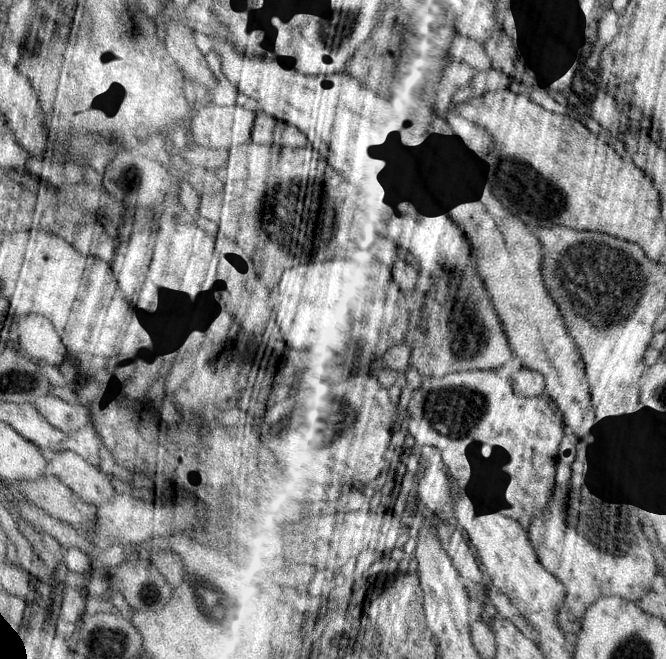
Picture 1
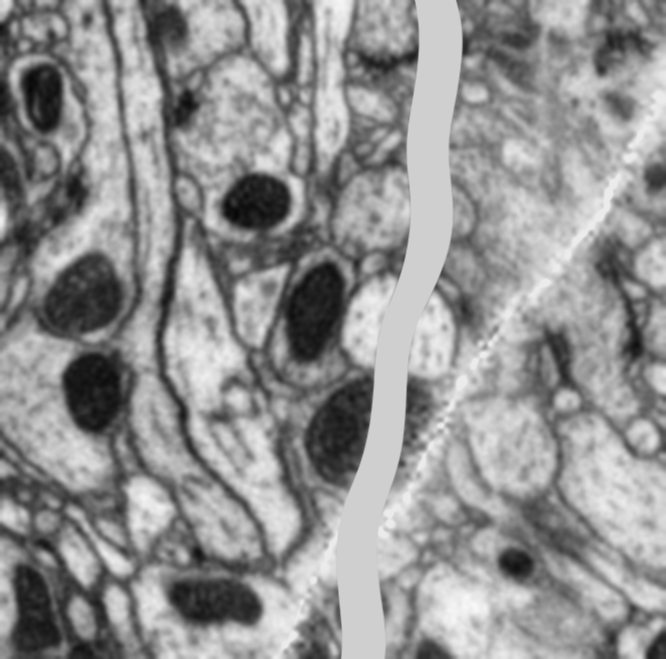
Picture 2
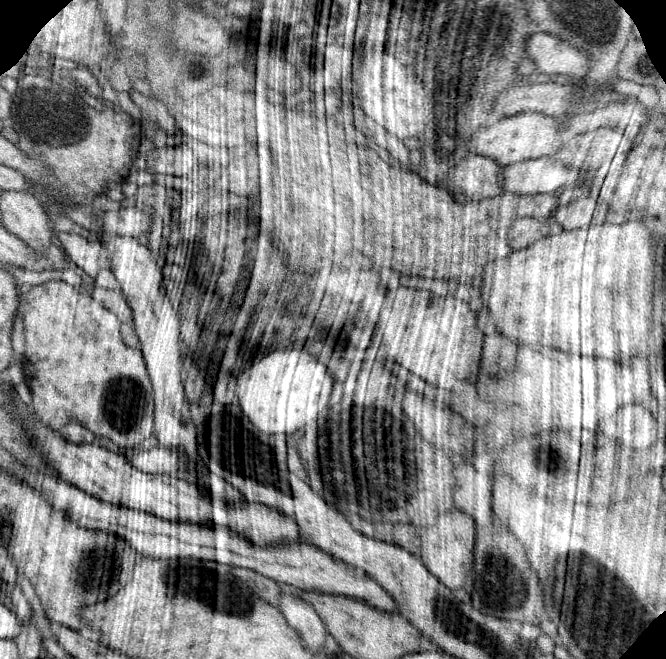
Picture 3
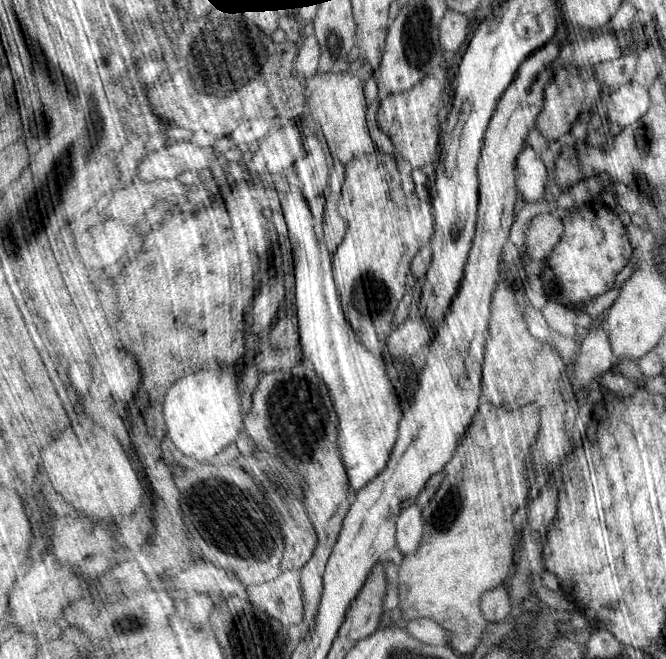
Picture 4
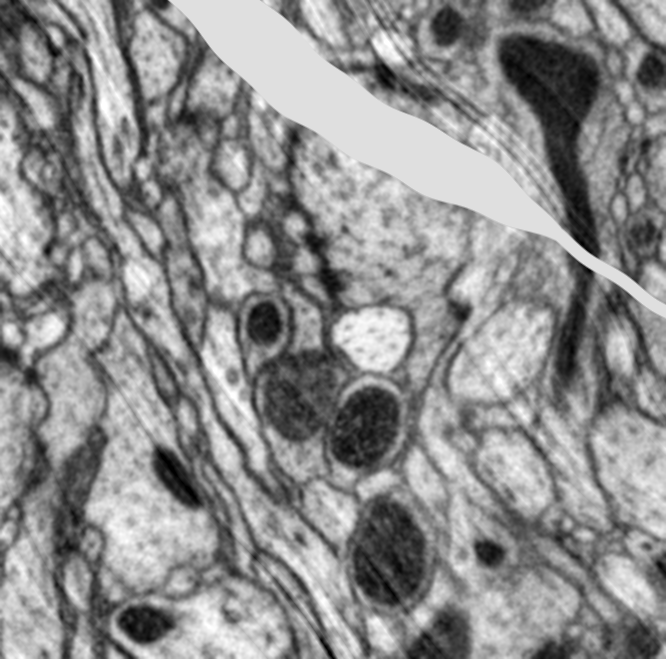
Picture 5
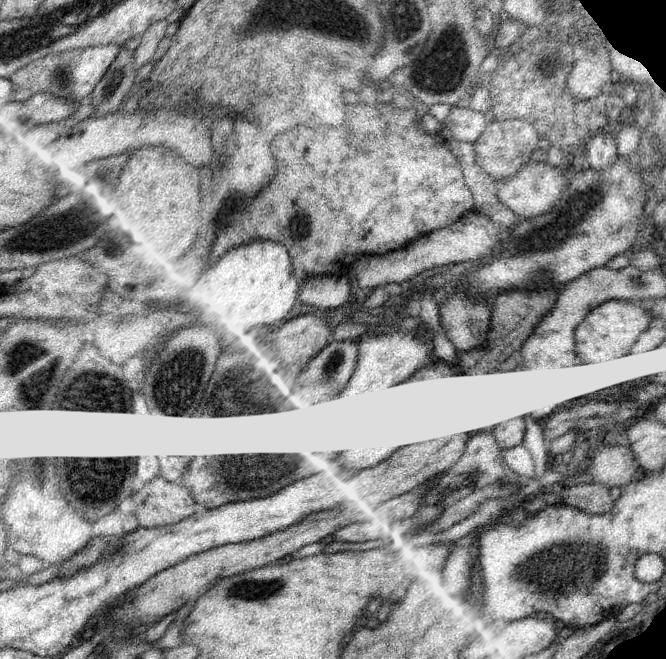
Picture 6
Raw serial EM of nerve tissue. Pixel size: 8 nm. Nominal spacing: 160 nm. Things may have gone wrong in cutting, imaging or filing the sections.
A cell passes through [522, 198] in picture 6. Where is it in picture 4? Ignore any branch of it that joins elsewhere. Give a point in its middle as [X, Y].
[282, 148]

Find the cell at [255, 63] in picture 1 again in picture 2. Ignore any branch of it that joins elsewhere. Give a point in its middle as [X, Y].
[236, 440]

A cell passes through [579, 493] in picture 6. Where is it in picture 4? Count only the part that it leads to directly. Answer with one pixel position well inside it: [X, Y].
[545, 233]

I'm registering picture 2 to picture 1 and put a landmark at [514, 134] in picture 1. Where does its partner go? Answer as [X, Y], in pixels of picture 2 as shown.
[64, 434]

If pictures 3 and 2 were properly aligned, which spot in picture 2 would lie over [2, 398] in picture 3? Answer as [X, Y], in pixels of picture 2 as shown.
[163, 97]

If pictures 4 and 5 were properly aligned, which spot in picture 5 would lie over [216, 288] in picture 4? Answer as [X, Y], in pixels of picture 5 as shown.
[373, 251]

